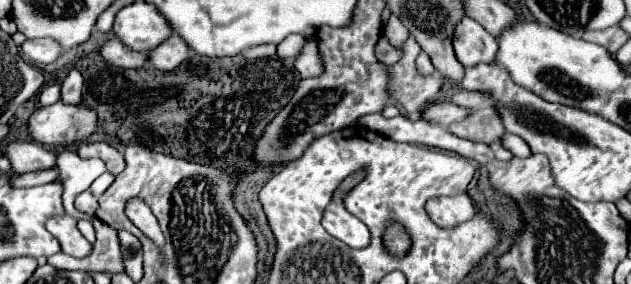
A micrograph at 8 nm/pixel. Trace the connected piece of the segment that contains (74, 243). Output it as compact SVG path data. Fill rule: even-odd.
M53 217L47 221L47 231L59 239L61 243L61 251L71 255L71 257L87 257L93 247L91 243L79 233L77 225L75 225L75 219L73 217Z

